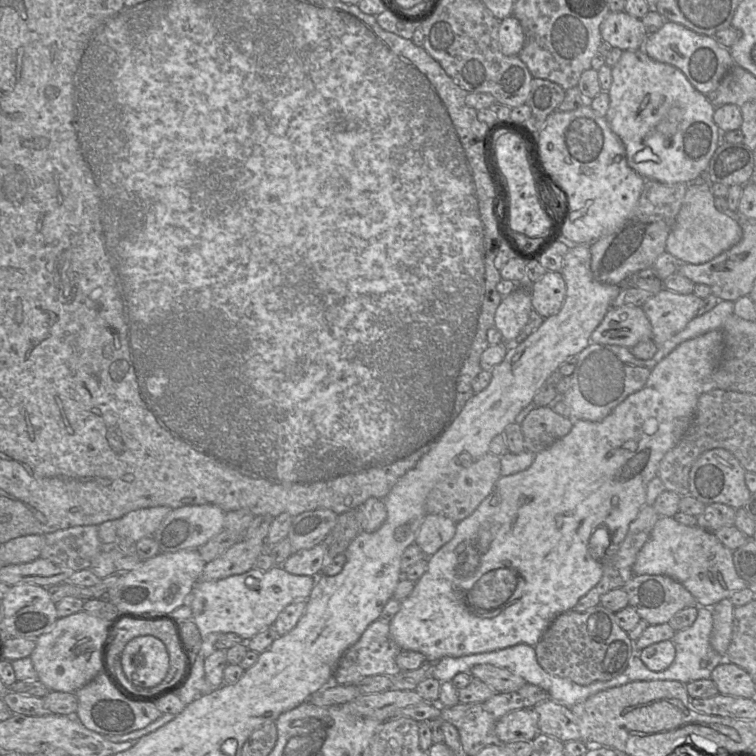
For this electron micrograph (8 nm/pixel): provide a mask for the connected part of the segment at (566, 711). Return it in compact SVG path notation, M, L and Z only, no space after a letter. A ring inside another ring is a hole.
M547 699L533 709L538 714L539 733L552 736L564 743L582 739L578 719L571 708Z

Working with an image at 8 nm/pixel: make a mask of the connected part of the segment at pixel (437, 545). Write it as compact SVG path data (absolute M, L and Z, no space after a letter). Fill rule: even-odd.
M427 514L420 526L415 543L426 557L435 554L456 533L456 523L440 514Z

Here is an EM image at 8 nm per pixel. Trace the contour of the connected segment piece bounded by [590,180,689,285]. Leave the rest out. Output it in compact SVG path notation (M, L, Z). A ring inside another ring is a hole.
M645 180L638 203L629 217L611 234L590 244L591 271L594 278L612 285L622 285L637 272L653 267L657 258L666 251L666 241L676 216L681 208L689 183L664 184L656 180Z

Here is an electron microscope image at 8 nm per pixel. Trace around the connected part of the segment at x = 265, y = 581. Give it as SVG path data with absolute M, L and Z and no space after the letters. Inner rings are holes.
M274 566L269 570L252 568L243 574L232 575L217 581L199 580L184 604L191 607L193 622L198 628L203 642L209 634L221 633L235 633L244 641L248 641L263 629L272 626L286 606L295 601L307 601L315 582L315 576L293 575L285 571L282 566Z

